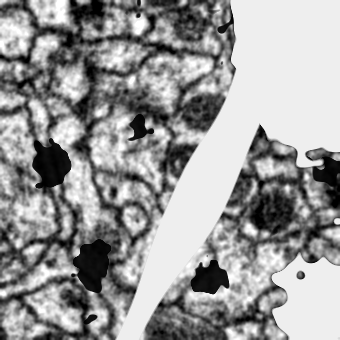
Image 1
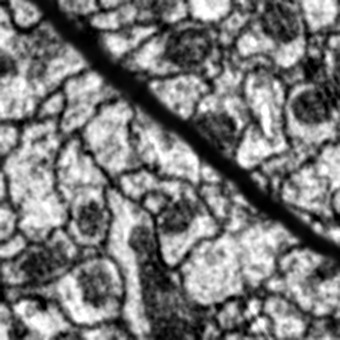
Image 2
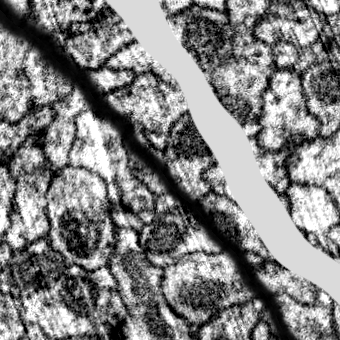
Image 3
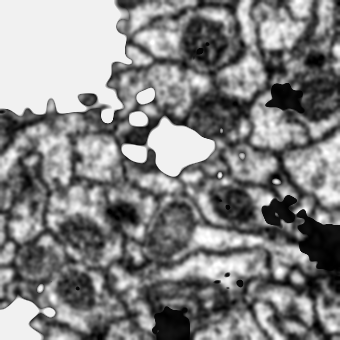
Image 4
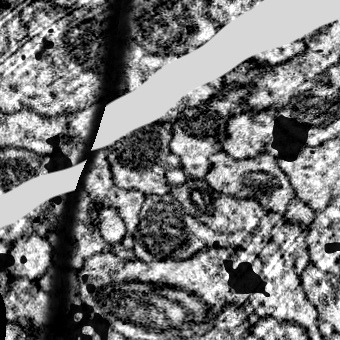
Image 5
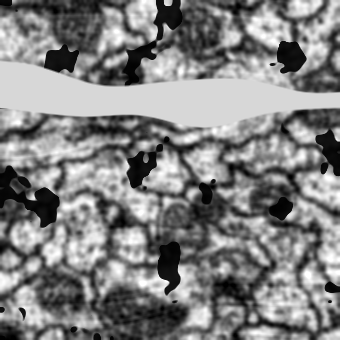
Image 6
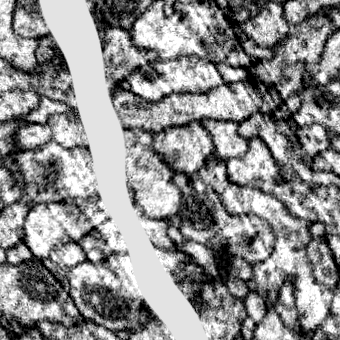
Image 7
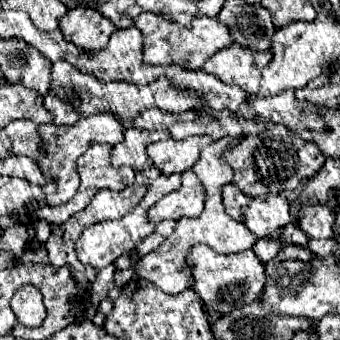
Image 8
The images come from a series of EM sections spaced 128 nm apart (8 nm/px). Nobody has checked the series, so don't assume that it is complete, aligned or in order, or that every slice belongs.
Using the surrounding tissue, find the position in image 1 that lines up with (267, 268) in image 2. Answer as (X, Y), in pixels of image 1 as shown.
(266, 293)

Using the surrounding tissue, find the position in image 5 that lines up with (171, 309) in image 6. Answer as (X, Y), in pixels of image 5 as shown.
(156, 304)

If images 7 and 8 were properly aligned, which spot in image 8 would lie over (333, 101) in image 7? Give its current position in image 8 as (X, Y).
(10, 103)

